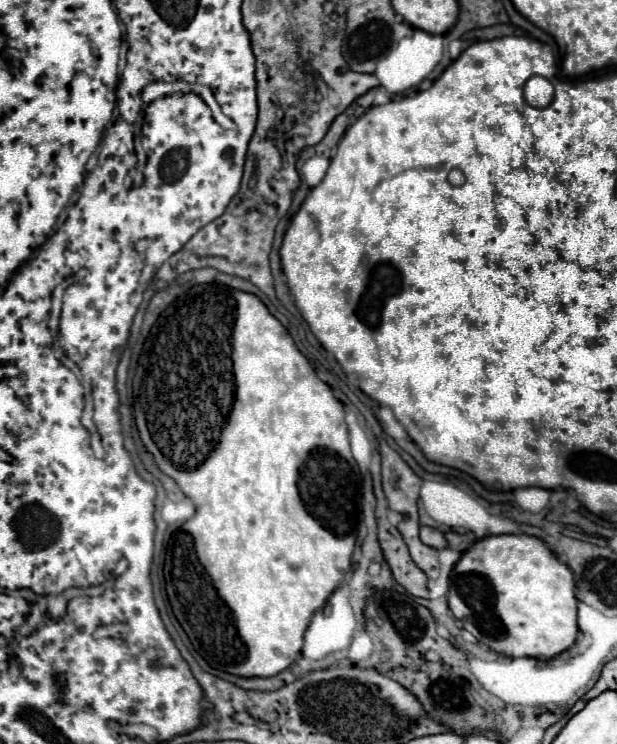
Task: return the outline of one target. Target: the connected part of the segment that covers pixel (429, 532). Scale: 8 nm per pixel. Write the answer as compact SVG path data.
M421 526L421 542L423 544L427 544L427 546L431 546L431 548L435 548L435 550L443 550L443 548L447 548L447 540L445 540L445 536L439 532L439 530L435 530L435 528L429 528L429 526Z

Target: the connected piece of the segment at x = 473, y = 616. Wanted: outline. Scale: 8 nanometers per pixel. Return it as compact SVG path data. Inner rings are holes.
M503 534L503 536L487 536L487 538L481 538L477 540L467 552L463 552L461 560L455 564L453 568L453 576L449 580L449 608L451 612L455 614L457 620L463 622L463 628L467 632L471 632L481 644L489 646L491 650L495 650L497 654L505 654L505 656L511 656L511 658L519 658L519 656L531 656L531 658L553 658L555 654L559 652L565 652L569 650L573 644L575 644L575 638L577 638L577 598L575 598L575 582L573 582L573 574L571 570L561 564L553 552L535 536L527 536L527 534Z

